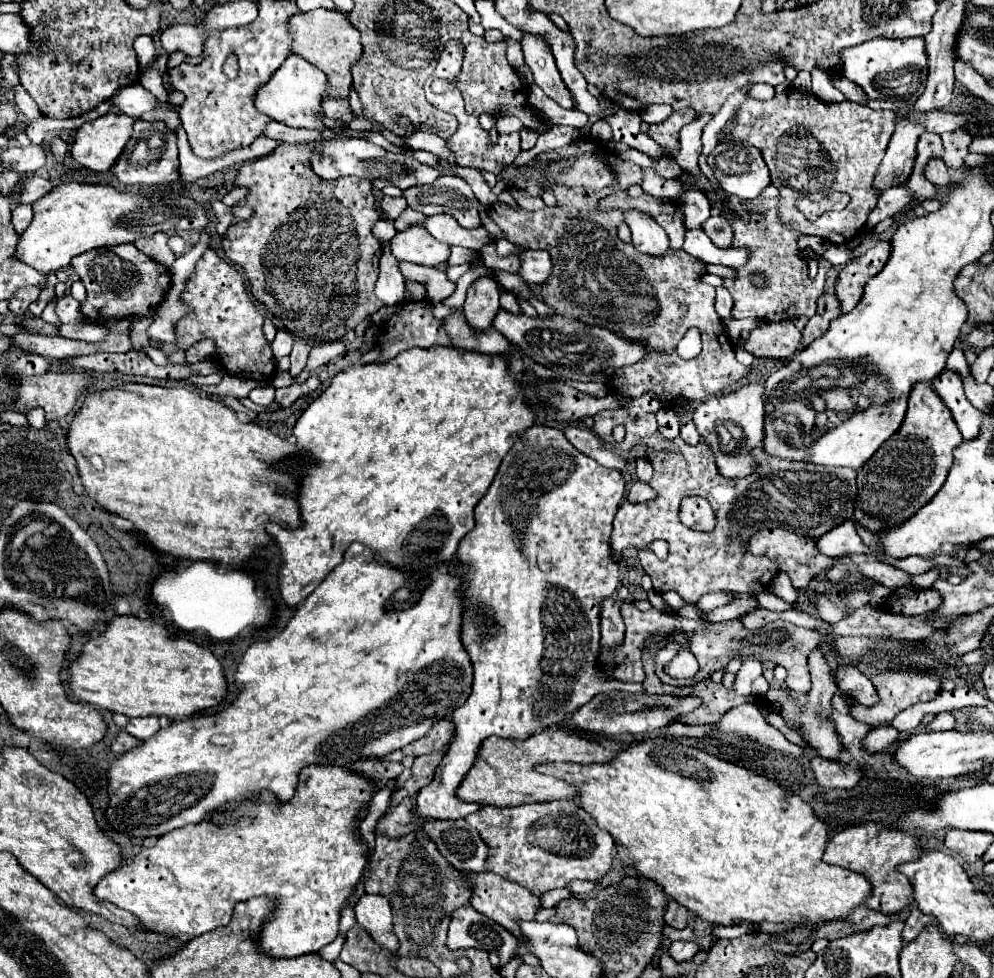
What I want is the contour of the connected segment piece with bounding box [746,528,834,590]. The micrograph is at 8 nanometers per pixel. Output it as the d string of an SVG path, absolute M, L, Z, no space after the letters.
M764 528L764 530L758 530L754 536L750 536L748 540L748 546L746 550L750 554L764 554L768 556L780 572L786 572L792 580L792 586L794 588L808 588L810 580L814 576L820 576L826 572L826 568L830 568L834 564L834 558L830 556L824 556L816 550L816 544L812 538L800 538L798 534L792 534L788 530L782 530L782 528Z

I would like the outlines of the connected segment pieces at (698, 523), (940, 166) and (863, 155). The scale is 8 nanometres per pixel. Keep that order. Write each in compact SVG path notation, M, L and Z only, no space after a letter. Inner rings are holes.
M700 496L684 498L680 506L679 517L684 526L704 530L704 532L712 532L714 524L716 524L710 504Z
M934 160L928 164L926 168L926 178L936 184L940 188L940 198L948 198L950 196L950 188L952 188L952 182L950 182L950 174L948 174L948 168L942 160Z
M788 88L782 94L776 94L772 100L766 100L766 102L746 98L730 120L730 134L720 132L718 138L722 142L730 142L730 144L748 142L750 146L756 146L762 152L764 162L770 168L772 184L780 190L780 196L784 202L784 206L780 206L780 220L786 226L792 226L792 228L800 230L802 234L820 236L830 244L844 244L864 228L868 214L876 206L878 192L872 186L872 178L876 174L876 166L884 158L884 152L888 148L894 126L896 126L896 112L892 112L892 110L884 110L884 112L870 110L866 106L860 106L860 104L854 104L848 100L844 100L840 104L826 104L826 102L820 102L810 92L802 94L800 90ZM830 192L848 192L851 198L850 203L845 209L825 213L814 222L808 222L794 206L796 198L800 198L800 196L818 200L818 198L822 198L822 194L830 194Z

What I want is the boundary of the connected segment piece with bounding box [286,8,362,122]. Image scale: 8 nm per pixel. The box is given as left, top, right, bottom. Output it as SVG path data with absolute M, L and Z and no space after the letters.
M310 10L310 12L298 12L288 18L288 32L292 36L290 52L302 56L316 68L320 68L328 78L328 88L322 98L322 110L328 118L336 118L342 122L350 122L354 118L350 104L348 104L348 92L352 84L350 66L356 62L362 54L360 44L360 32L346 20L346 14L338 10Z

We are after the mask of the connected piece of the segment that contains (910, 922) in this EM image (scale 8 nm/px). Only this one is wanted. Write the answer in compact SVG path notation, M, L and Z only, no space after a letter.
M914 906L914 908L910 910L910 916L906 918L906 926L904 926L904 940L906 940L906 942L914 940L914 938L924 930L924 926L928 926L928 924L932 924L932 922L940 928L940 924L938 924L938 920L936 920L936 918L920 914L920 910L916 910L916 906Z

